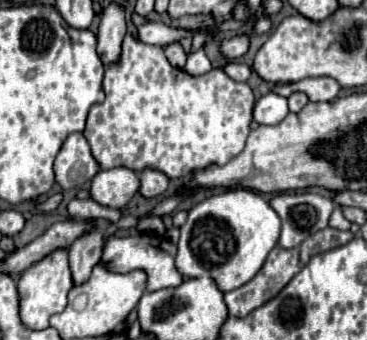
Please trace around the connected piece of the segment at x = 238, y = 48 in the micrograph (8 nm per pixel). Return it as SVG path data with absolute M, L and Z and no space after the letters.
M248 35L222 41L222 53L228 57L242 57L248 51Z

